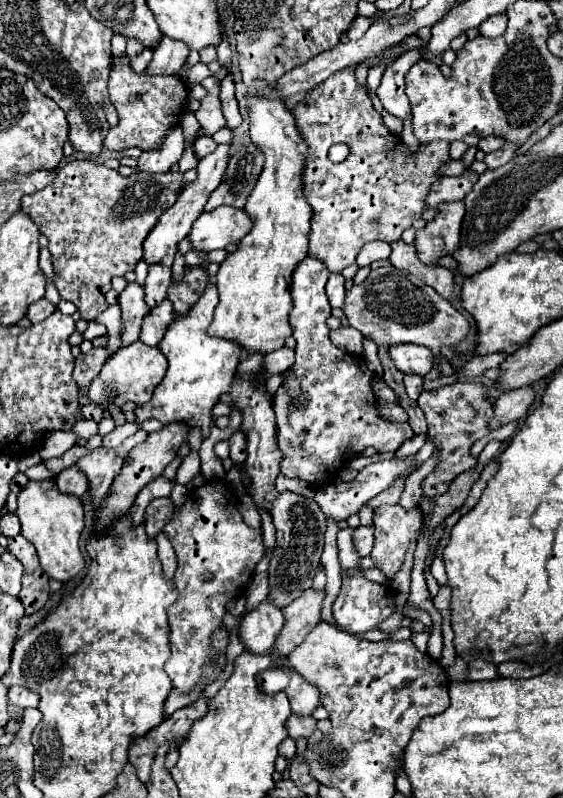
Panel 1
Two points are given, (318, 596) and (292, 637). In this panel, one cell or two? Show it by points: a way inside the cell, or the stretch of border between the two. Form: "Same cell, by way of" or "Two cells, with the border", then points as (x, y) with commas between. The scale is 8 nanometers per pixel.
Same cell, by way of (303, 617)

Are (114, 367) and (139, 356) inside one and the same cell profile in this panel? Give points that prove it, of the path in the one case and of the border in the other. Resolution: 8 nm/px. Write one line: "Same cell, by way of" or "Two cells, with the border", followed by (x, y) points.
Same cell, by way of (126, 356)

